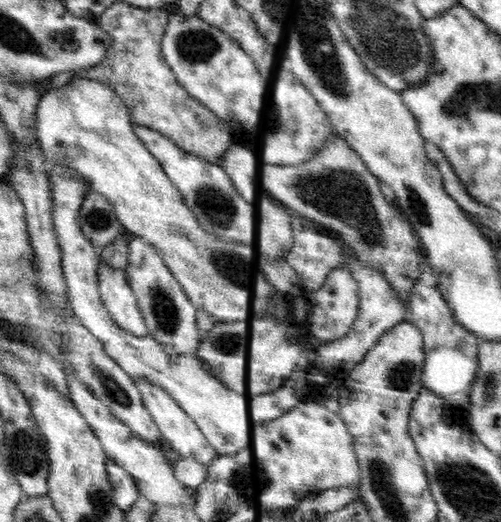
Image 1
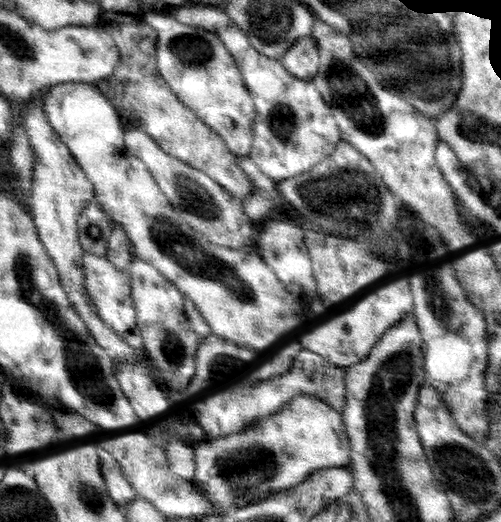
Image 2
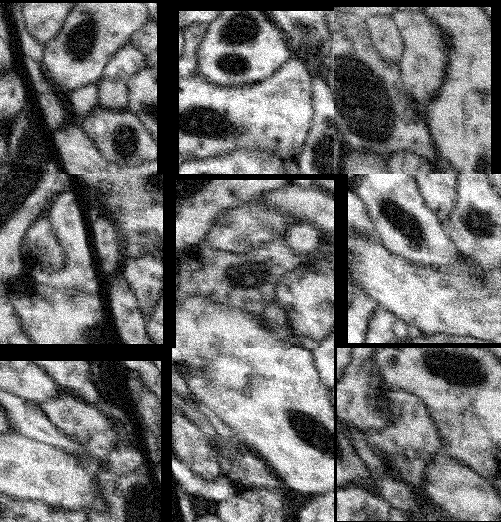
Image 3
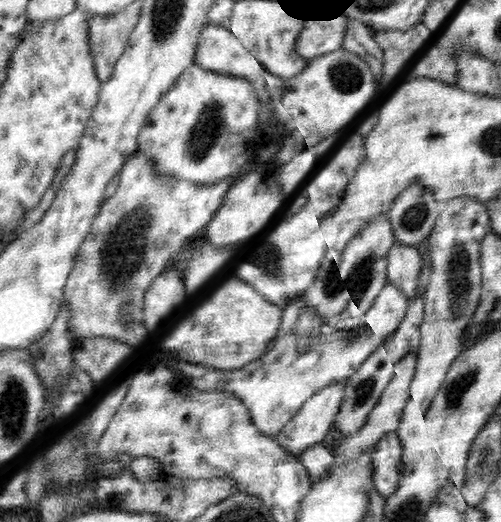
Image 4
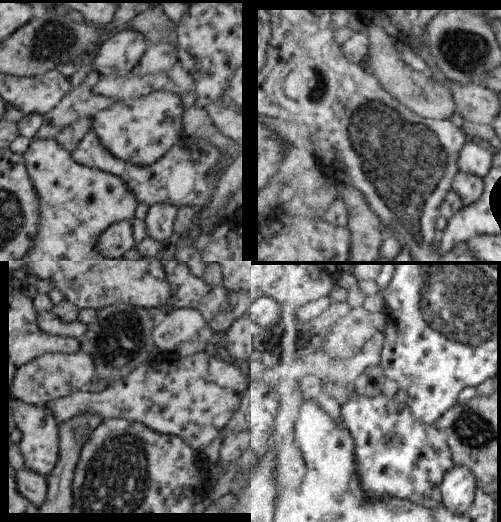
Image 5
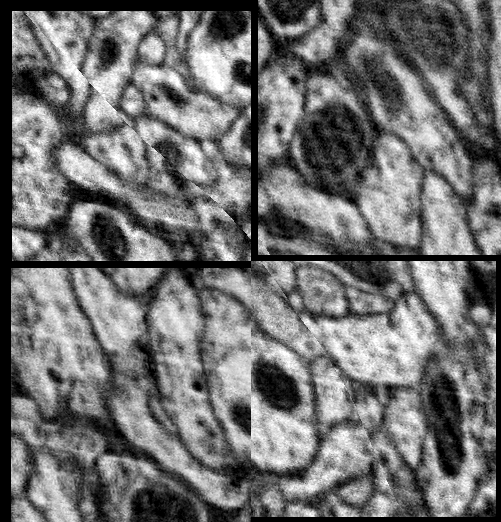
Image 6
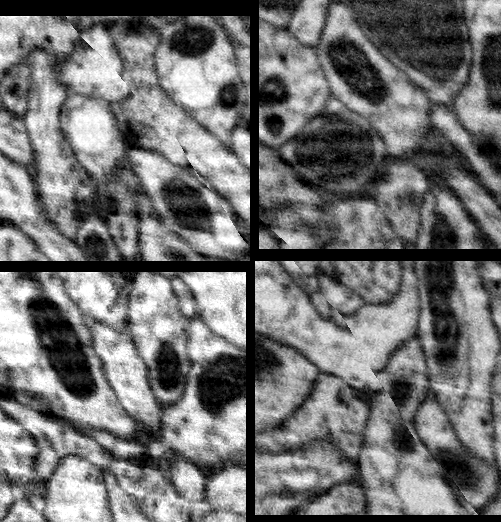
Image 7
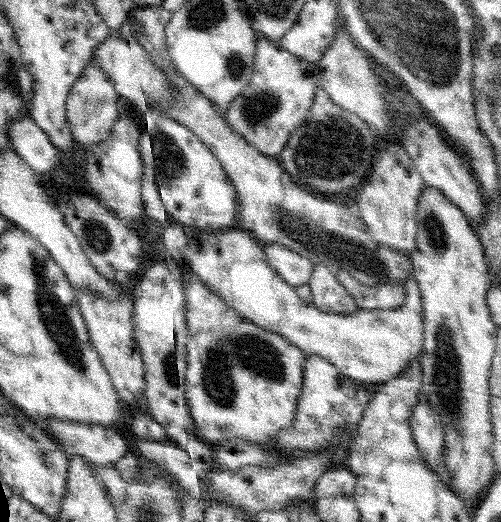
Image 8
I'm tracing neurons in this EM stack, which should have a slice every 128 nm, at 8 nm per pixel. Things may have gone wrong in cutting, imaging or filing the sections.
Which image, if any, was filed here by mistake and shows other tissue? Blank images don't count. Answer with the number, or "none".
5

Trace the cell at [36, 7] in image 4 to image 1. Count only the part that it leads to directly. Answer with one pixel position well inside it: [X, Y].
[433, 0]

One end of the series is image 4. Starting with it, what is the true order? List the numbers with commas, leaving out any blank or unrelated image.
4, 1, 2, 7, 8, 6, 3

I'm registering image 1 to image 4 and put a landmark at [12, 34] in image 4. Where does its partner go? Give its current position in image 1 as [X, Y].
[478, 38]

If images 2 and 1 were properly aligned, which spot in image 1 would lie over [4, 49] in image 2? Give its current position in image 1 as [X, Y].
[12, 44]

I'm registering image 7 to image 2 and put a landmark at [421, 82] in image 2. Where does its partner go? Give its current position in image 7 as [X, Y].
[419, 50]

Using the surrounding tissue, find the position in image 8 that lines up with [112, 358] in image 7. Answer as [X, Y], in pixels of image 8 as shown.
[115, 352]

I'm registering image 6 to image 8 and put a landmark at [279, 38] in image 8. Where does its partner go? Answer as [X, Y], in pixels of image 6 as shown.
[284, 36]

